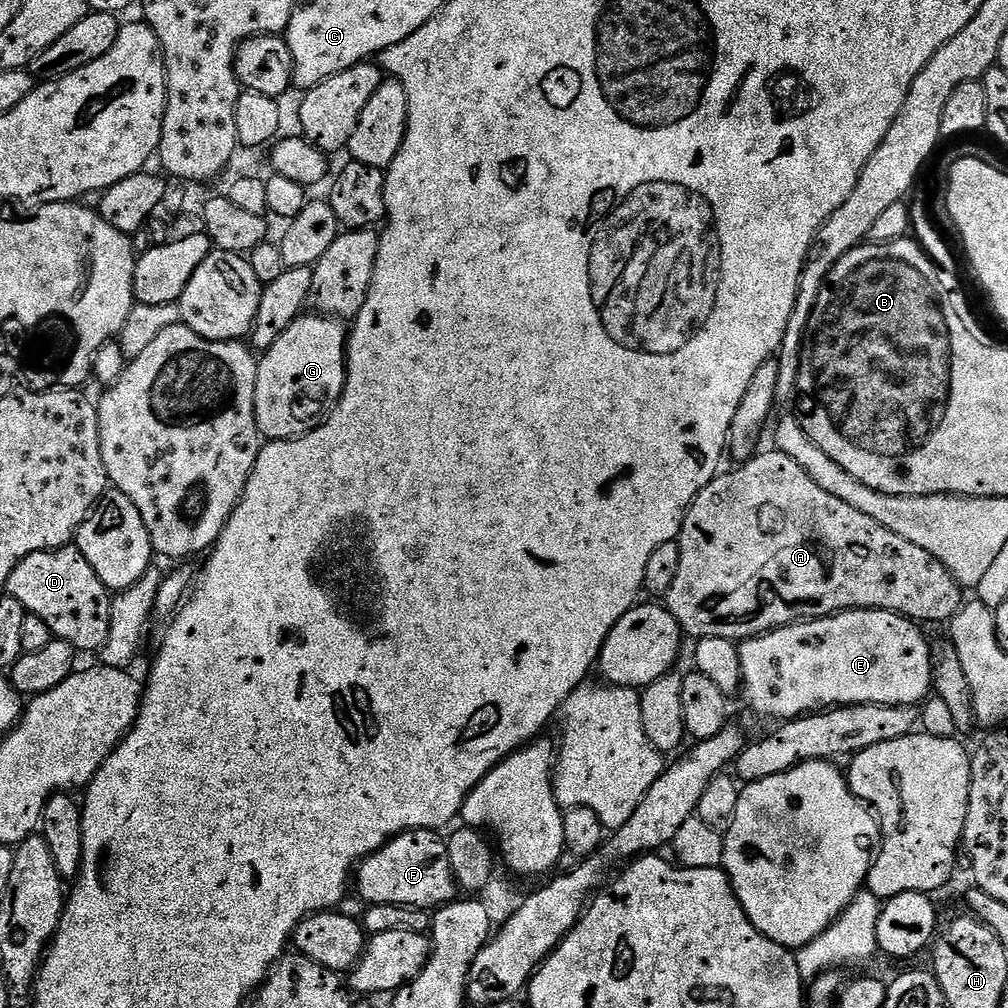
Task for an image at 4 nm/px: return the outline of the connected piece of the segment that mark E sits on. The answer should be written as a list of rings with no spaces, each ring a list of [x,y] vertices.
[[[851,608],[835,616],[801,620],[798,624],[752,636],[739,645],[742,697],[754,715],[775,722],[798,720],[805,714],[849,704],[881,704],[899,708],[907,704],[919,705],[929,699],[932,692],[932,644],[924,637],[923,630],[919,623],[896,612]]]

